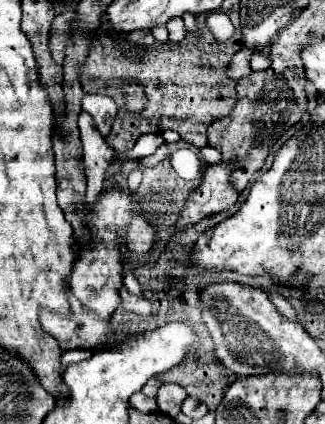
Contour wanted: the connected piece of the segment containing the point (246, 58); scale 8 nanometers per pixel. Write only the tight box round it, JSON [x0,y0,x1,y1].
[226,49,252,81]

